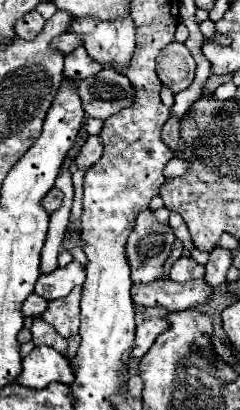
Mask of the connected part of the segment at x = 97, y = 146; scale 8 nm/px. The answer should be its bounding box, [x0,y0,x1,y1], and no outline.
[75,136,103,170]

